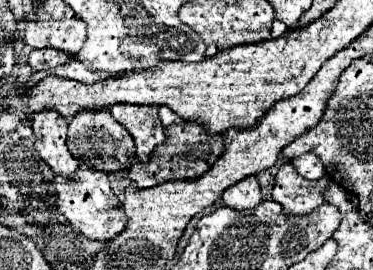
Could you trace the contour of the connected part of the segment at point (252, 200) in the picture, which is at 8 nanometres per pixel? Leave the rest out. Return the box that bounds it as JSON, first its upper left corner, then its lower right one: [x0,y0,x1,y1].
[222,177,262,209]

